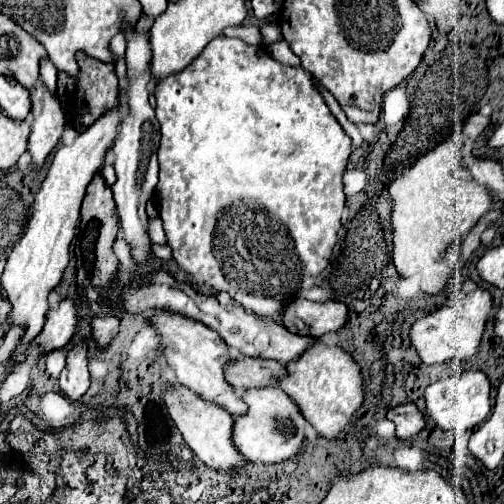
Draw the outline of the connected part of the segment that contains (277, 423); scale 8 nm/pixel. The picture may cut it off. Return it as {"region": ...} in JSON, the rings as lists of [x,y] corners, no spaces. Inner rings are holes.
{"region":[[[277,386],[249,388],[241,392],[241,400],[247,404],[243,416],[233,416],[233,446],[237,452],[253,464],[277,464],[293,458],[301,452],[305,438],[305,418],[299,414],[295,402]]]}

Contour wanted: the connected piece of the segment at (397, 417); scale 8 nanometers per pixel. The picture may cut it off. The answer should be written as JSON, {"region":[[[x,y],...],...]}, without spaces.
{"region":[[[413,402],[387,410],[387,420],[391,420],[395,424],[397,438],[401,438],[401,440],[407,440],[409,436],[413,436],[425,428],[425,418]]]}

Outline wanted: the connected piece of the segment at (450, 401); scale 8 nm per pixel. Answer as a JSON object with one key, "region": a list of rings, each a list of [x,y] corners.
{"region":[[[463,370],[463,372],[451,374],[447,378],[441,378],[425,388],[427,418],[433,420],[441,430],[449,430],[455,434],[473,430],[491,412],[489,390],[491,390],[491,384],[481,370]]]}

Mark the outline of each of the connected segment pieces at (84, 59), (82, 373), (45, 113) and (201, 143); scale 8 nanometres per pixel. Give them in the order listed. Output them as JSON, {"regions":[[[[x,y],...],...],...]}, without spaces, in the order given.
{"regions":[[[[79,52],[75,56],[79,74],[75,78],[77,90],[85,98],[85,114],[75,122],[75,130],[83,132],[97,122],[105,112],[119,106],[119,80],[115,76],[115,62],[107,64]]],[[[81,338],[67,352],[67,366],[59,376],[61,390],[71,398],[79,400],[89,390],[89,368],[87,368],[87,340]]],[[[43,82],[31,88],[29,94],[31,94],[31,118],[35,118],[29,136],[29,152],[33,156],[33,164],[41,168],[47,154],[57,146],[61,138],[65,114],[59,96],[49,92],[49,88]]],[[[221,34],[213,38],[211,44],[207,44],[205,50],[187,68],[157,82],[153,92],[157,100],[155,114],[163,136],[157,152],[159,182],[155,186],[155,200],[159,206],[159,218],[163,220],[167,244],[173,250],[173,258],[179,264],[179,268],[183,268],[187,274],[195,278],[205,280],[205,284],[211,286],[215,292],[227,292],[247,312],[275,318],[279,322],[279,308],[283,308],[287,300],[295,298],[301,288],[313,288],[311,278],[319,276],[329,266],[333,246],[337,244],[337,232],[341,228],[341,212],[345,208],[341,178],[351,154],[351,138],[343,132],[337,118],[331,114],[311,74],[303,72],[301,66],[279,64],[263,50],[263,46],[249,46],[239,38],[227,38]]]]}

